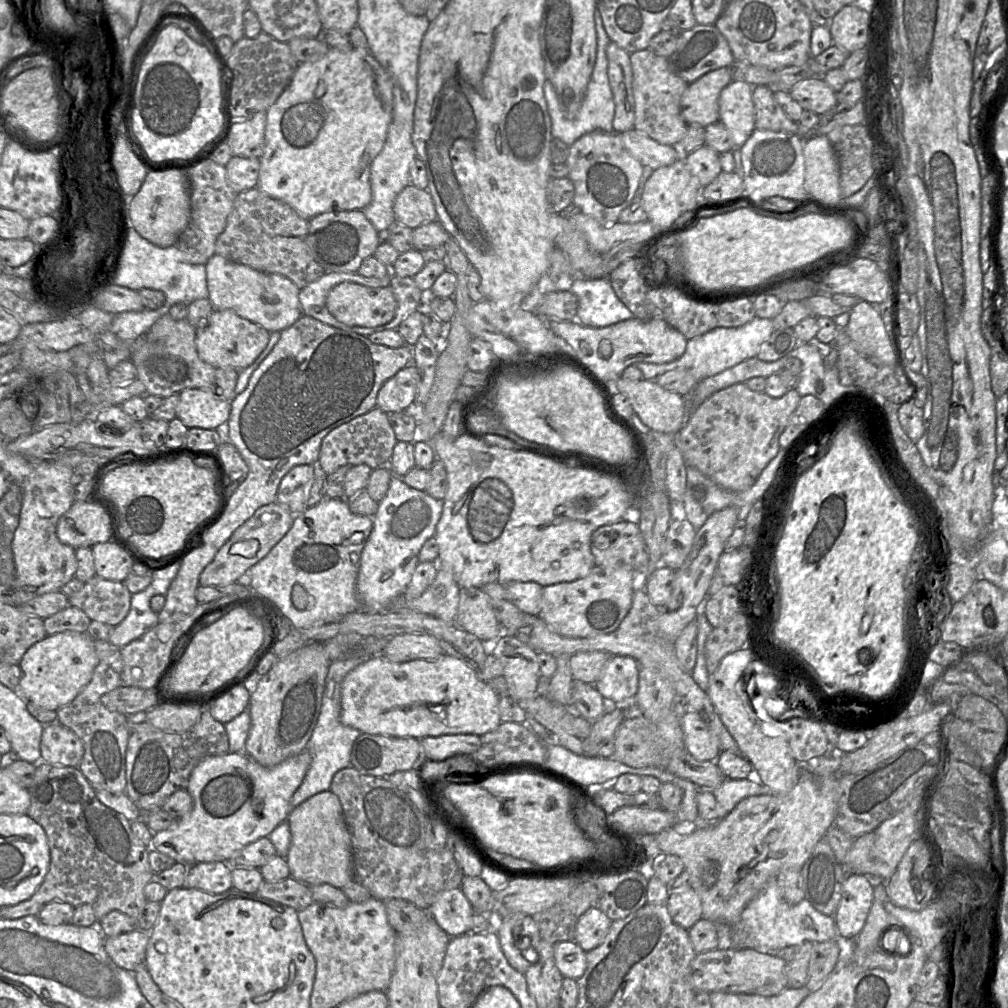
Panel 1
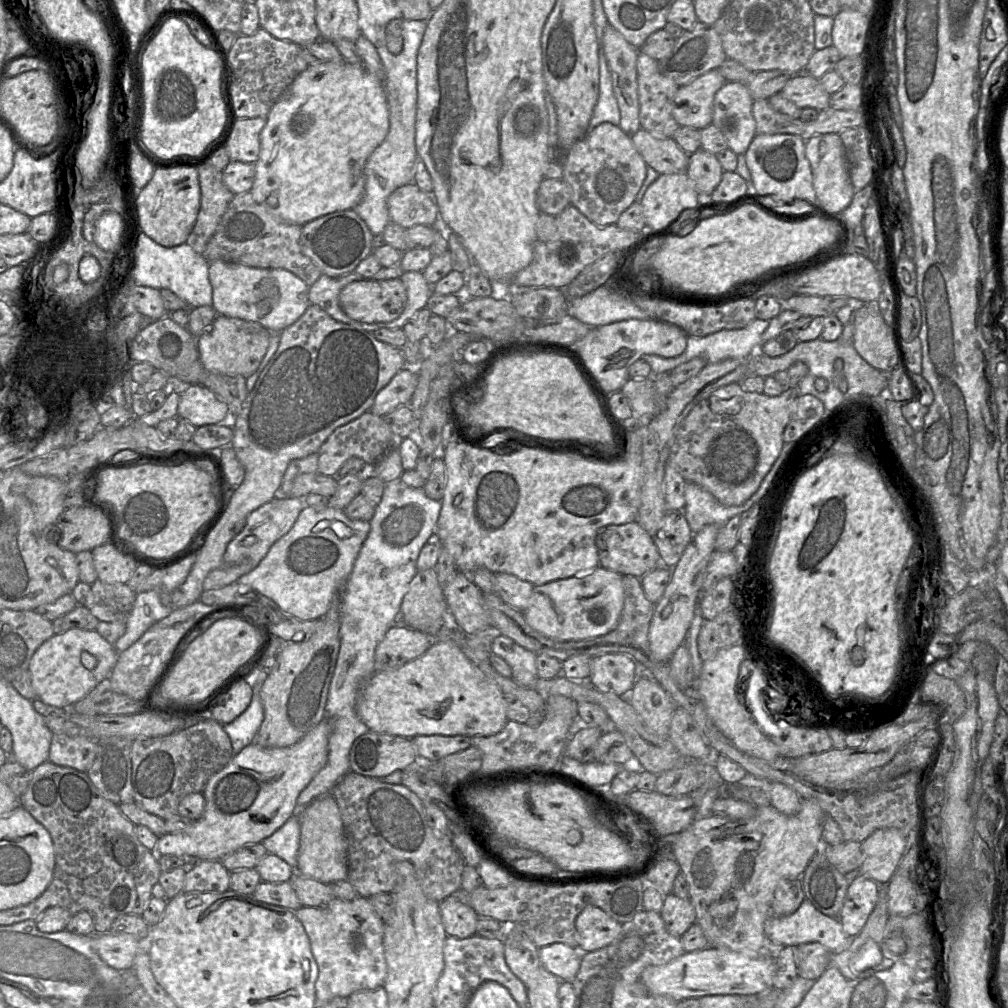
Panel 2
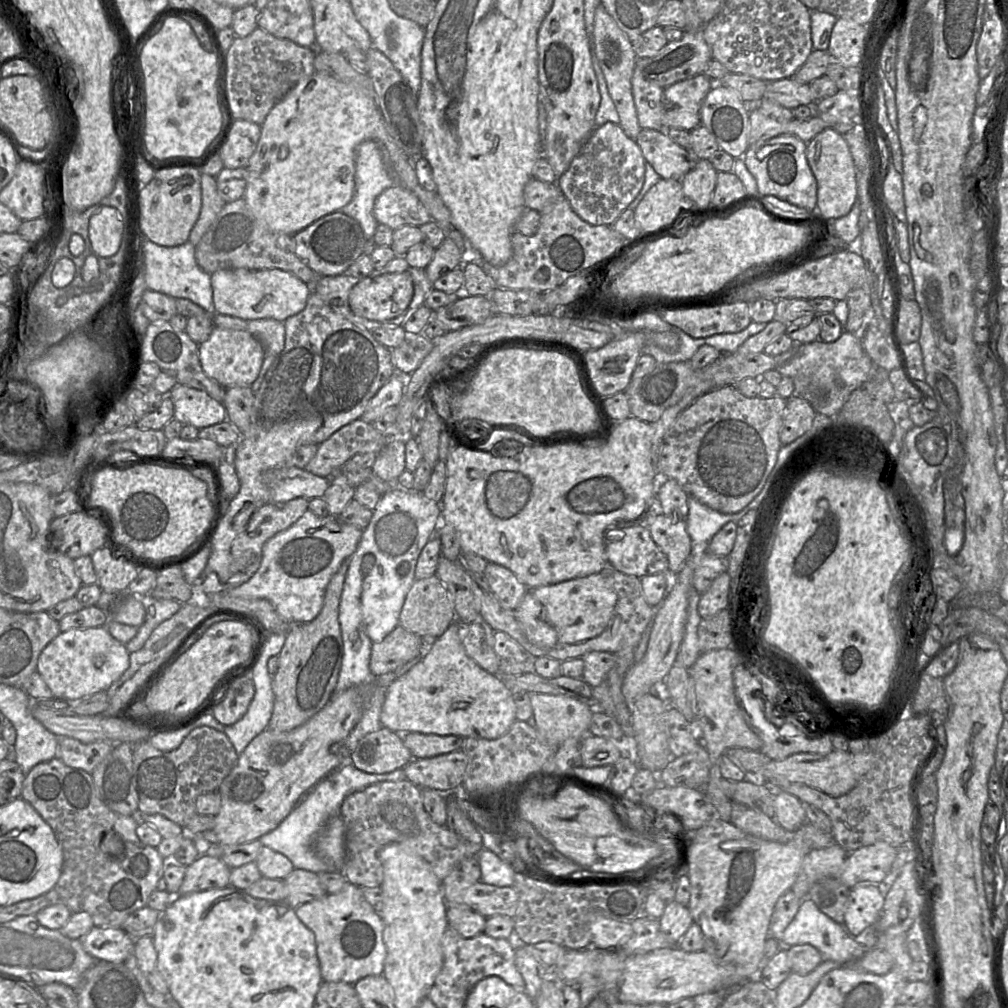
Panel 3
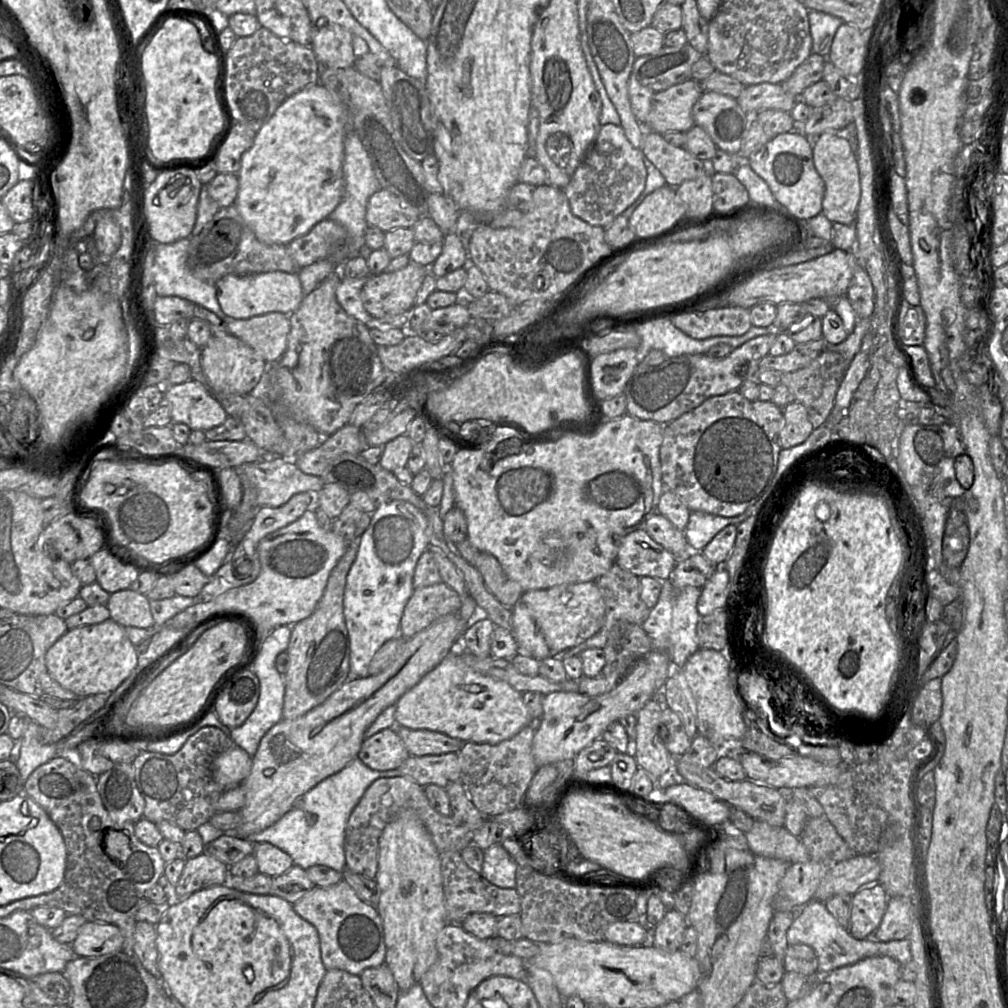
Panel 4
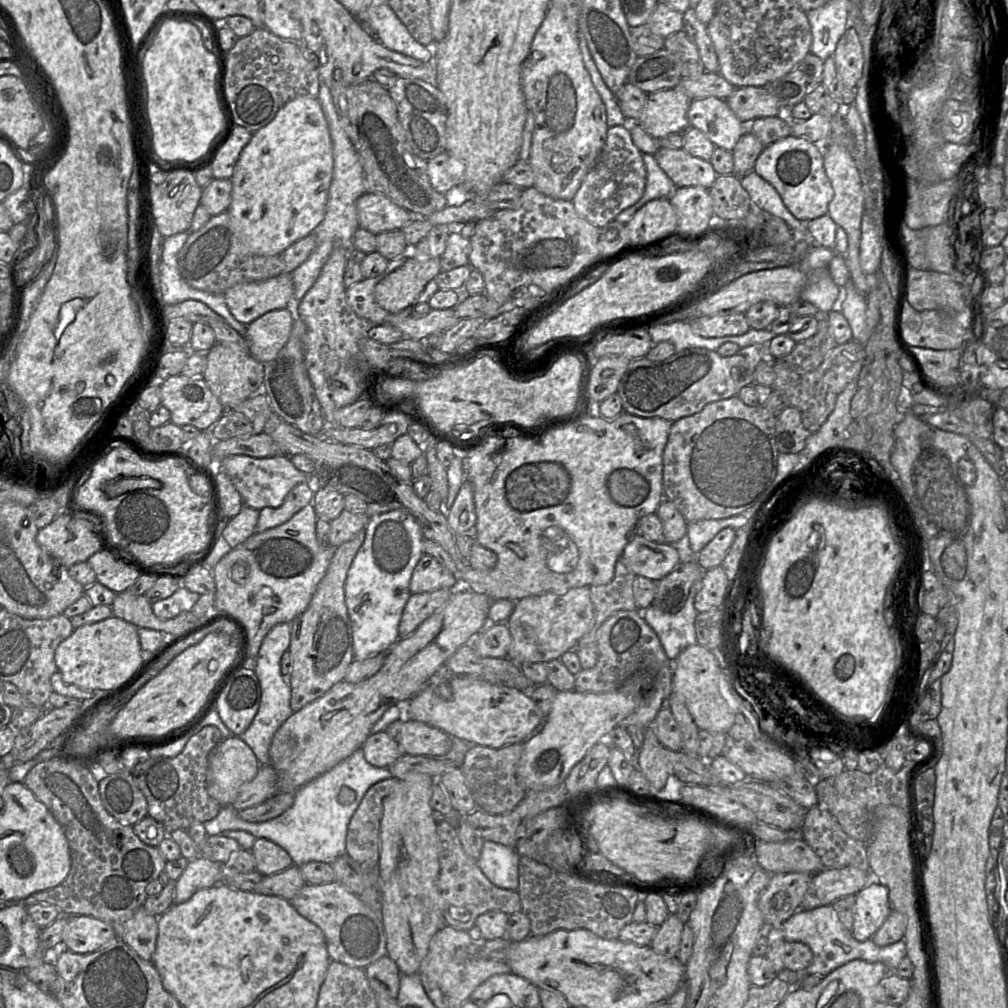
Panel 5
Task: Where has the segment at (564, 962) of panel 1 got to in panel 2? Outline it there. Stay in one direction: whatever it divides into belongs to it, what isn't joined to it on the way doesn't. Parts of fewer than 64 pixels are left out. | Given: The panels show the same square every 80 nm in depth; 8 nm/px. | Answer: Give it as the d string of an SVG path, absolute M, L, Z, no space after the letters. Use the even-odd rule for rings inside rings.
M553 943L538 948L538 956L542 966L561 982L572 981L581 966L580 950L563 943Z

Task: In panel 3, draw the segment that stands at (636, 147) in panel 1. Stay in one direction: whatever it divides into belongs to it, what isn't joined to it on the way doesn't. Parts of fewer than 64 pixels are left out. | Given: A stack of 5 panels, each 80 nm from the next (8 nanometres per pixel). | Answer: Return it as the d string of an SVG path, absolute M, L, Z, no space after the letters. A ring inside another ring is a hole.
M642 129L636 143L662 179L681 180L700 160L690 149L675 143L665 130Z

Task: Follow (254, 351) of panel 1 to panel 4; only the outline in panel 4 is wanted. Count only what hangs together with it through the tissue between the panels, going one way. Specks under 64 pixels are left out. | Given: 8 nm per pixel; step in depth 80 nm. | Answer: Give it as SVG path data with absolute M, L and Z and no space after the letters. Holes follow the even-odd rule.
M232 334L213 336L201 348L201 366L207 387L214 393L247 395L257 391L264 371L265 361L251 347Z

